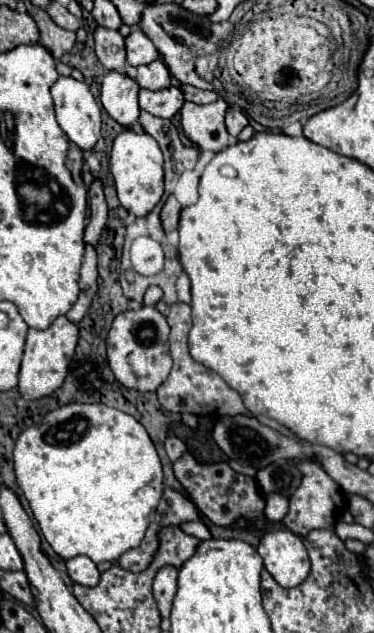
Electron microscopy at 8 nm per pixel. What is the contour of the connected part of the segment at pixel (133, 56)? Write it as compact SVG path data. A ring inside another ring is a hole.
M140 29L130 31L130 35L124 39L124 47L126 47L126 61L132 67L148 65L158 59L158 51L156 51L154 43Z

